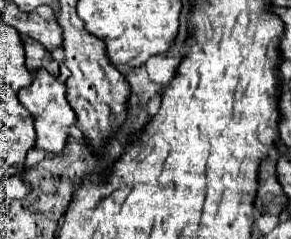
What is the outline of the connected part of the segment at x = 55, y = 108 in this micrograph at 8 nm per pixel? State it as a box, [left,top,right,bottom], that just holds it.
[19,67,75,153]

